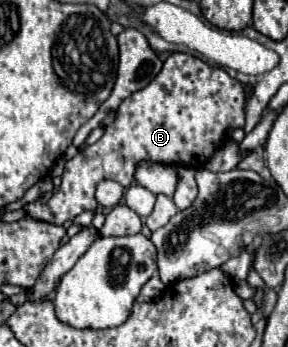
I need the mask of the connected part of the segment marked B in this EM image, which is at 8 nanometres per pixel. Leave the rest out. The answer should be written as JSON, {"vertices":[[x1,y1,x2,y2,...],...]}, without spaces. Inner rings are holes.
{"vertices":[[175,52,165,60,151,84,123,100,103,136,93,146,79,150,79,154,65,164,63,182,51,192,49,200,27,204,25,210,37,220,65,224,97,206,95,188,101,180,115,180,127,188,135,182,135,168,143,160,203,168,225,142,227,132,243,126,245,90,241,82,231,78,223,68,211,66,201,58]]}

